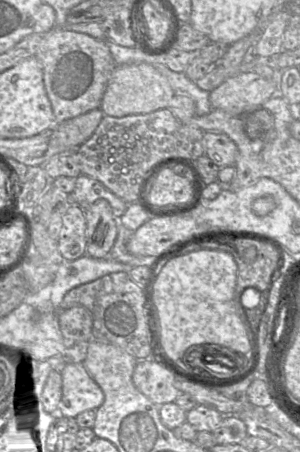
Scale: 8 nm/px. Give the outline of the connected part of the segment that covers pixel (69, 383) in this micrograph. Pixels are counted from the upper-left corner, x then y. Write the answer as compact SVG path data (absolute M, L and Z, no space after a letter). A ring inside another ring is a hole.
M68 363L60 372L62 417L76 418L87 410L96 410L104 402L104 393L82 363Z

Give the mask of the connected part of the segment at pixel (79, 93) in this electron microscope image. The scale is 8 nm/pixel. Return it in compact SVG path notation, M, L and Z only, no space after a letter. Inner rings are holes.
M54 27L35 55L43 69L43 80L55 123L99 108L110 77L118 66L107 42L87 34Z

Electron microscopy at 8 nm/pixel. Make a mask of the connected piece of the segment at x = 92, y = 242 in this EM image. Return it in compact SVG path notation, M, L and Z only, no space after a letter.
M104 199L90 205L80 205L86 217L85 254L92 258L107 257L119 230L121 219Z

